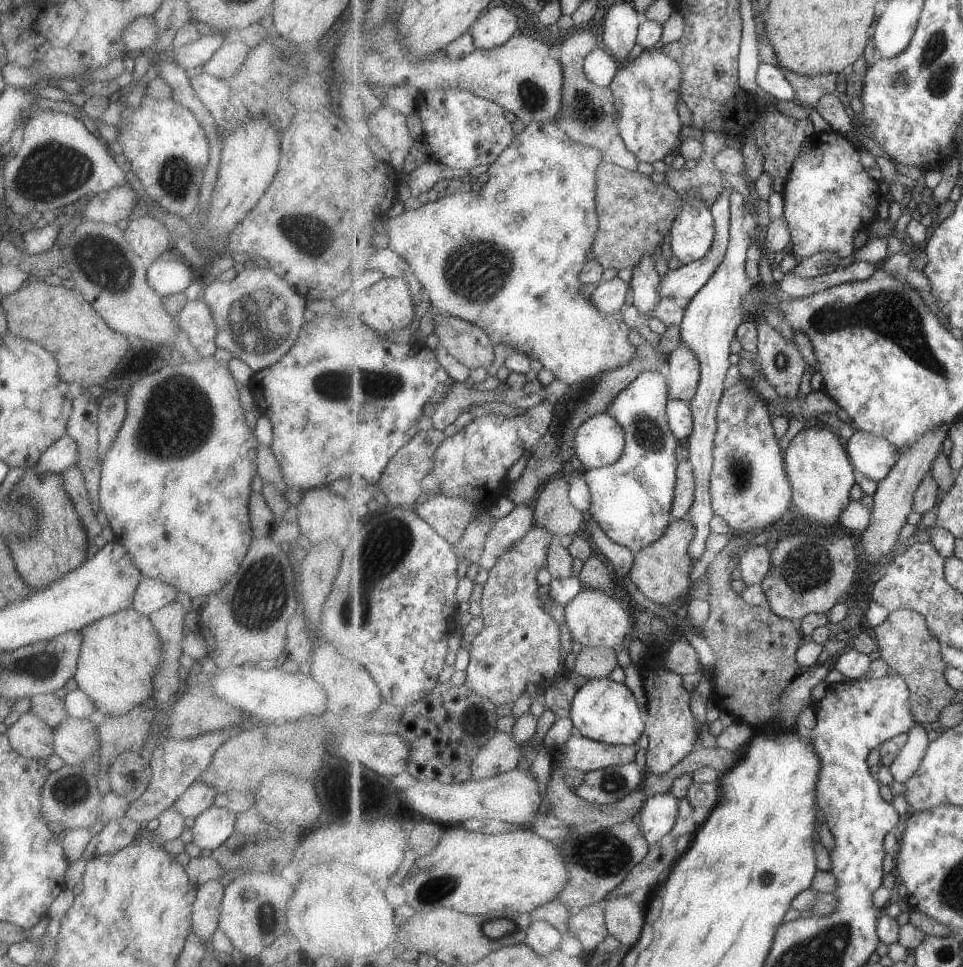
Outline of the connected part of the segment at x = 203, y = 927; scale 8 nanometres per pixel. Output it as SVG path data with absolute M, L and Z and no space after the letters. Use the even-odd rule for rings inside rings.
M214 879L196 888L190 915L190 932L203 944L218 930L218 915L222 900L223 884Z

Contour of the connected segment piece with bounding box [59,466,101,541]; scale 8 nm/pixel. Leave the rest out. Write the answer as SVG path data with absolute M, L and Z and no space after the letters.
M76 466L65 470L59 476L64 481L64 490L73 504L75 513L79 516L80 524L91 541L100 532L100 526L92 512L84 477Z

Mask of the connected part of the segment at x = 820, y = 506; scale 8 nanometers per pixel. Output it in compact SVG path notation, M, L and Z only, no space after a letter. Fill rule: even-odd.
M816 425L805 427L791 440L789 449L784 453L784 460L792 485L793 524L833 526L839 521L839 514L850 505L851 489L858 479L845 443L831 430Z

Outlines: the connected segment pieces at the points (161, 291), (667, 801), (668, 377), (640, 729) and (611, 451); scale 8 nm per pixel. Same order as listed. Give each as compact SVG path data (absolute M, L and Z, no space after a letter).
M181 257L172 260L155 260L146 268L147 285L160 298L182 293L195 277L193 269Z
M671 792L650 797L645 802L637 822L648 844L659 842L665 834L673 831L678 822L679 802Z
M681 344L665 365L665 382L669 383L669 400L683 399L693 403L700 384L700 367L695 354Z
M609 677L589 679L577 692L570 717L586 738L614 746L632 746L645 735L646 722L639 710L637 698L627 684L613 682Z
M600 413L579 428L575 445L583 471L613 465L626 448L626 431L613 415Z

